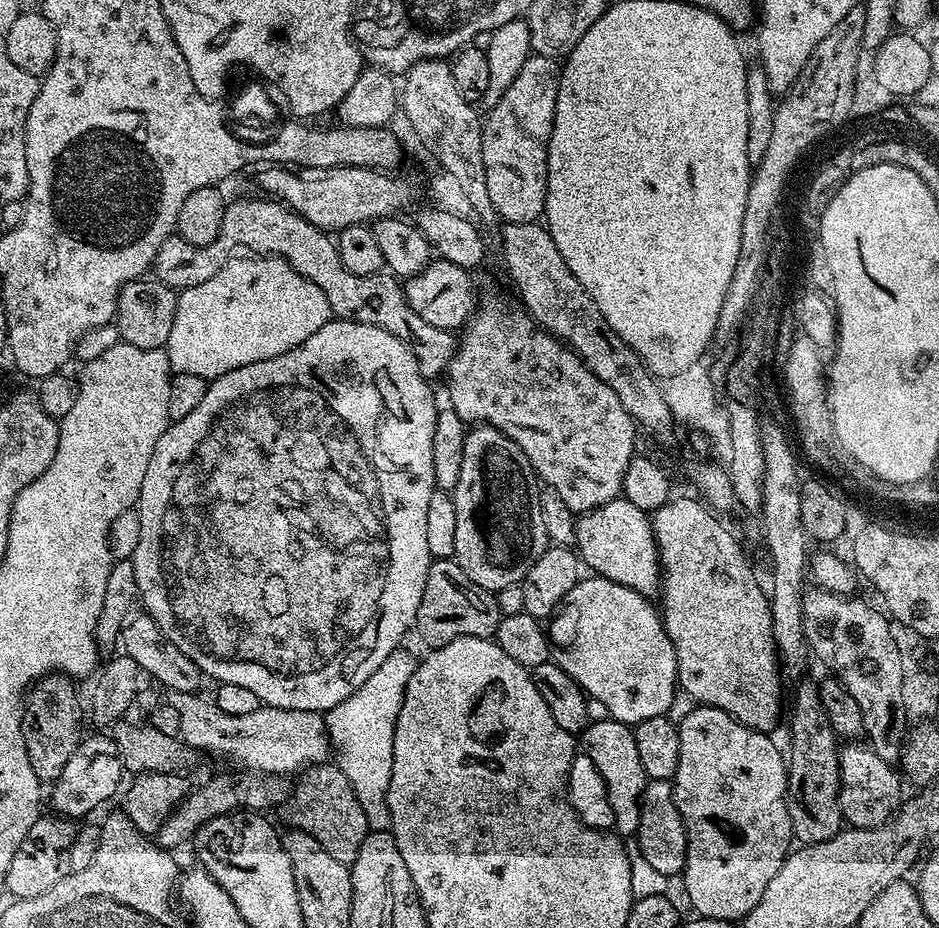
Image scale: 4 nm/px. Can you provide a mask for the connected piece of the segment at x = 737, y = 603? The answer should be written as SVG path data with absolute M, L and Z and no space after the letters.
M677 495L669 498L667 502L656 512L651 513L652 533L656 539L656 553L660 555L660 571L662 573L662 592L664 588L664 608L662 604L662 619L664 628L672 640L676 651L676 679L678 688L690 694L695 703L700 706L717 708L726 714L730 714L738 722L742 722L748 728L759 732L775 733L776 723L780 720L780 680L782 681L782 665L776 654L776 643L772 633L772 605L769 593L760 585L752 564L748 561L746 553L740 549L736 536L723 524L721 517L713 509L699 499L691 500L688 496Z

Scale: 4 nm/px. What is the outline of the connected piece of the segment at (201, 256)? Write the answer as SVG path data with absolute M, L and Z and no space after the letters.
M259 199L236 200L233 204L231 201L224 210L222 230L218 230L218 238L214 238L214 242L210 242L210 246L199 248L183 240L179 234L168 236L166 242L162 242L162 246L156 255L155 279L163 284L165 289L183 290L190 286L202 286L202 282L214 278L214 274L218 274L218 270L222 270L222 266L226 266L228 261L233 259L237 253L278 256L290 266L294 266L294 270L298 274L302 274L302 278L310 278L310 282L314 282L314 286L318 286L318 290L322 290L322 294L326 294L326 302L330 302L333 317L341 320L353 320L354 322L366 322L370 326L378 326L382 330L394 334L394 338L398 338L402 342L406 342L406 346L410 346L410 350L420 367L420 372L426 378L443 377L447 373L448 363L451 362L452 356L456 352L457 337L449 329L430 326L430 322L424 321L422 314L418 314L418 310L414 310L414 306L408 304L408 298L404 295L401 281L397 277L391 274L377 274L375 276L350 274L350 270L346 270L346 266L342 266L340 252L336 249L336 240L329 233L323 232L321 228L310 222L306 222L304 216L284 207L278 200Z

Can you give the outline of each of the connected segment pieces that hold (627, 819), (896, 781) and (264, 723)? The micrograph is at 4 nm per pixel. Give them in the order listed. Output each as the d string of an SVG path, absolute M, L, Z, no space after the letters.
M611 718L594 721L579 733L578 744L597 766L598 773L605 782L606 794L614 812L615 831L624 838L635 837L640 817L640 795L644 792L646 777L642 761L638 759L638 746L634 743L632 728Z
M848 742L840 749L840 815L851 827L877 828L896 815L902 803L901 777L864 742Z
M170 690L165 691L164 702L178 710L179 739L189 748L238 758L254 772L284 776L286 772L295 773L313 764L325 763L330 754L324 716L316 711L290 711L261 705L253 713L230 715L218 709L213 699Z

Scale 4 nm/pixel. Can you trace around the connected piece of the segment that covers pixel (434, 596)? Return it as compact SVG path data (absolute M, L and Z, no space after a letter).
M433 559L426 574L426 586L422 590L422 602L418 606L415 631L420 631L422 639L428 643L429 649L441 648L454 638L482 638L487 640L495 637L496 627L500 624L498 602L493 593L487 592L482 586L470 582L466 574L458 567L455 559Z

